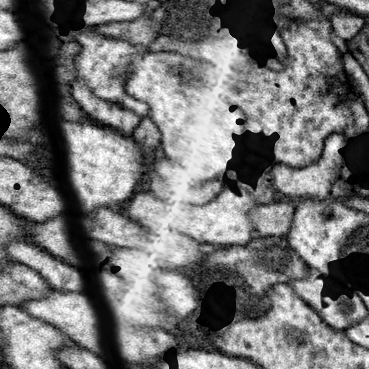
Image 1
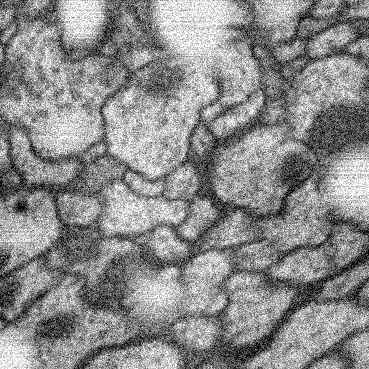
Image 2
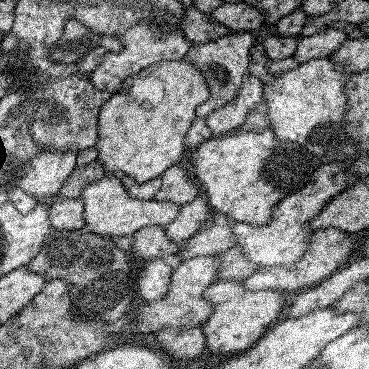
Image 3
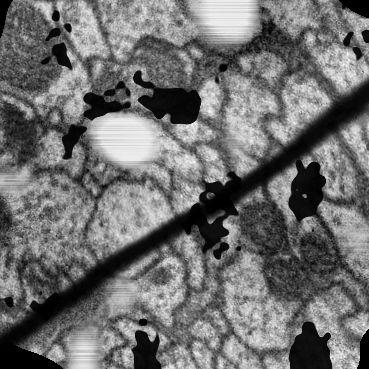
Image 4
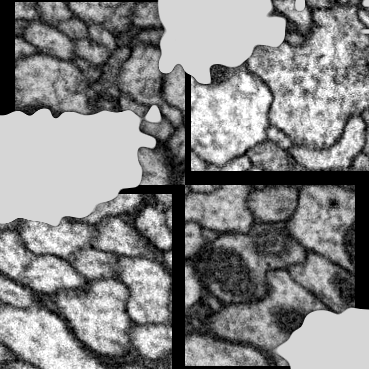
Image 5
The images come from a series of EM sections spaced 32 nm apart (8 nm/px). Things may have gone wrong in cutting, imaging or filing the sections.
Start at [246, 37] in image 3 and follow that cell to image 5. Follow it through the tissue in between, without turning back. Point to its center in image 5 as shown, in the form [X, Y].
[139, 79]

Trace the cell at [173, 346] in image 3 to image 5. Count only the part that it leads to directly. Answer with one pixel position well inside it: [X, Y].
[154, 340]

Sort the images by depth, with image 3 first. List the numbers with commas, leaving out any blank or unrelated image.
3, 4, 1, 2, 5

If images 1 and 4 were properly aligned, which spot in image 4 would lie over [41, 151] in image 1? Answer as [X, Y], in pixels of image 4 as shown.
[326, 270]

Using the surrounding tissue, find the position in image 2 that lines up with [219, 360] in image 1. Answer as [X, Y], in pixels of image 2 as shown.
[129, 351]

